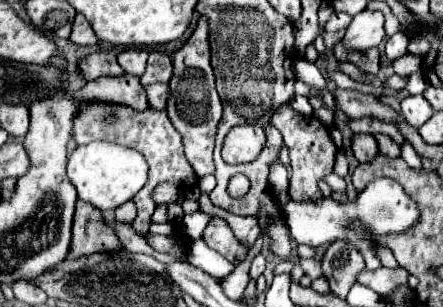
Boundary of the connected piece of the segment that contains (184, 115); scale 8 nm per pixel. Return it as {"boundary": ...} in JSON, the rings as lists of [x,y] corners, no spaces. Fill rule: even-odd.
{"boundary":[[[206,17],[198,19],[198,25],[190,39],[172,53],[172,67],[174,75],[168,83],[170,87],[170,97],[166,105],[168,119],[176,127],[176,131],[182,135],[184,143],[184,153],[196,171],[196,175],[204,177],[214,173],[214,163],[212,163],[212,149],[214,149],[214,137],[216,137],[216,127],[222,117],[222,103],[216,93],[214,85],[214,71],[210,67],[210,45],[208,45],[208,21]]]}

